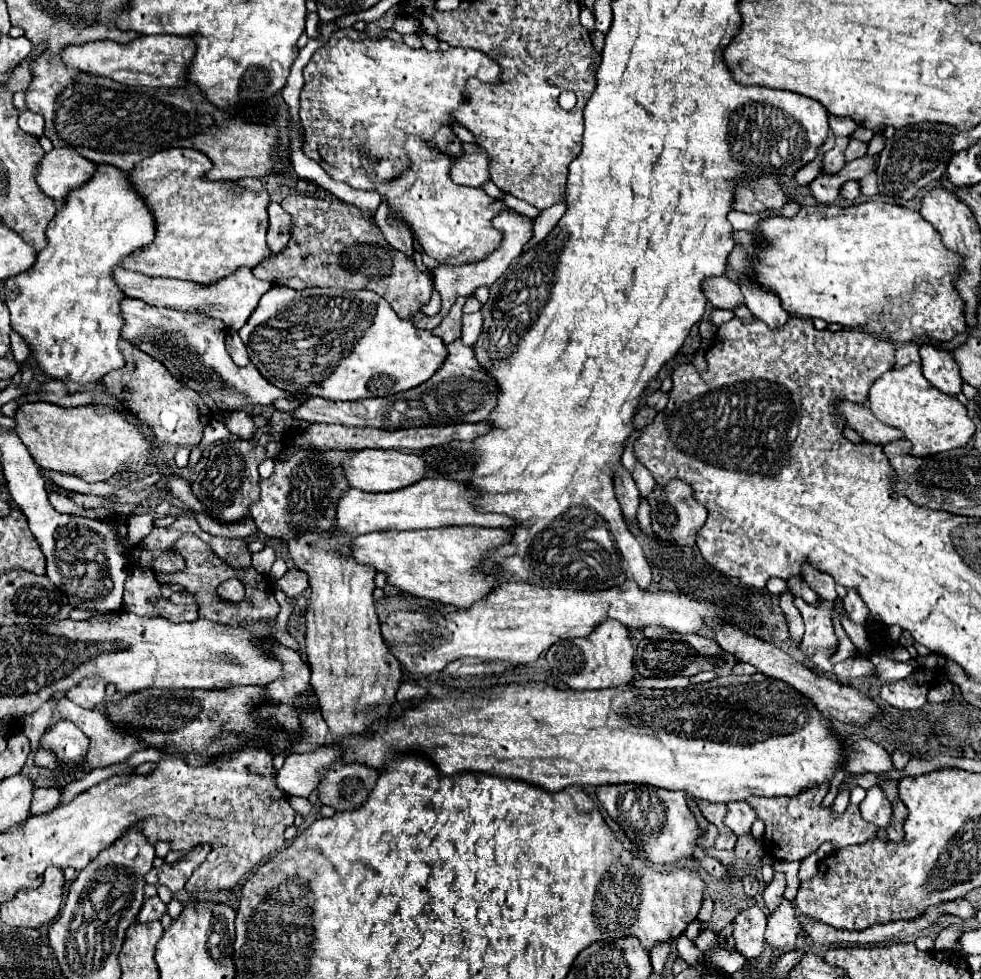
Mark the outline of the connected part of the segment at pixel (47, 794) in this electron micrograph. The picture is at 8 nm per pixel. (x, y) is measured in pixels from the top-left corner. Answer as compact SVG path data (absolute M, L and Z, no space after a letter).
M37 788L33 792L33 800L31 800L31 814L45 814L51 812L61 796L61 788Z

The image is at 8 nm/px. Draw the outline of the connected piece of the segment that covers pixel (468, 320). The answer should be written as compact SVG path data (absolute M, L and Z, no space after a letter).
M476 312L471 314L463 314L462 317L462 342L469 347L472 347L483 330L483 315Z

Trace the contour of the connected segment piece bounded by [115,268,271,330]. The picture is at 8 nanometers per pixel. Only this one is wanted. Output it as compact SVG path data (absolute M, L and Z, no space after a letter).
M125 268L115 270L115 282L129 298L141 298L147 304L165 306L165 308L173 308L173 310L207 312L209 316L223 320L231 330L239 330L249 320L249 316L257 308L261 296L271 288L271 284L267 280L255 278L251 268L239 268L231 276L219 280L215 286L209 286L209 288L203 288L203 286L193 284L193 282L183 282L183 280L151 278L151 276L139 274L139 272L129 272Z

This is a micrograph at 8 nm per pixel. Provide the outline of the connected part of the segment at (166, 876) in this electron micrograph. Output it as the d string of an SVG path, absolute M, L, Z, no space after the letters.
M199 844L197 848L193 848L187 858L175 862L175 864L163 864L161 868L151 868L151 872L145 876L147 884L153 886L167 886L173 894L183 890L185 882L189 880L189 876L193 874L193 870L205 862L205 856L209 854L209 844Z

